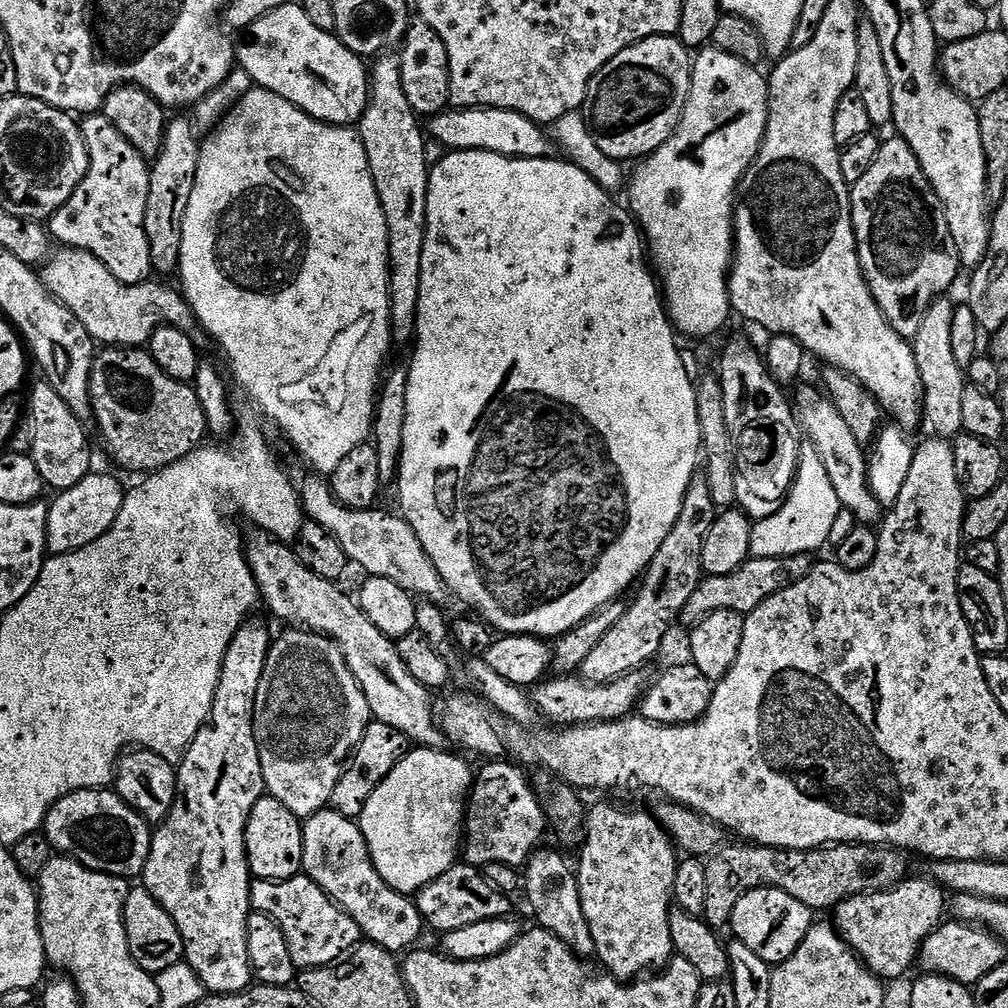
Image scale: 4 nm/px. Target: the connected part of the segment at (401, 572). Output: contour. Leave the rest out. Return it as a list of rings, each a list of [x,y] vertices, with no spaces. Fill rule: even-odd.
[[[312,474],[304,485],[301,483],[298,491],[305,517],[318,522],[318,526],[326,526],[326,530],[338,538],[342,550],[346,550],[349,561],[355,567],[357,564],[364,574],[389,579],[413,597],[425,598],[431,604],[448,606],[453,603],[452,591],[446,586],[442,574],[438,574],[438,566],[430,562],[422,542],[418,542],[418,534],[414,534],[403,515],[391,516],[377,510],[359,512],[342,506],[342,502],[334,498],[329,481],[316,474]]]

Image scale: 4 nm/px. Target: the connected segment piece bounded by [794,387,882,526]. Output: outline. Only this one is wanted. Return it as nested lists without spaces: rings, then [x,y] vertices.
[[[819,387],[795,389],[794,411],[798,417],[799,427],[803,435],[809,436],[811,447],[815,448],[822,466],[826,466],[826,474],[830,476],[830,486],[834,486],[834,494],[838,494],[841,508],[853,514],[853,518],[864,526],[876,526],[882,520],[882,505],[876,501],[872,487],[868,485],[868,461],[865,445],[850,434],[850,426],[842,414],[834,406],[832,397],[825,394]]]

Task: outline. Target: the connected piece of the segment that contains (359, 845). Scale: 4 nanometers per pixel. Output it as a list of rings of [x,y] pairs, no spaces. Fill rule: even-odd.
[[[325,810],[307,817],[303,826],[303,875],[309,876],[338,907],[346,910],[346,914],[358,922],[361,933],[371,943],[393,954],[411,949],[420,931],[425,931],[425,922],[416,909],[415,899],[394,891],[380,877],[370,858],[370,850],[359,823],[337,812]]]

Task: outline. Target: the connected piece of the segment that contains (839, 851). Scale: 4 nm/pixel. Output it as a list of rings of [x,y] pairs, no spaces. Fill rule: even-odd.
[[[751,842],[725,843],[717,847],[716,851],[707,857],[704,869],[706,870],[706,906],[704,919],[707,924],[717,930],[723,929],[732,918],[734,906],[738,906],[738,898],[742,898],[750,890],[765,886],[778,886],[786,894],[798,898],[807,908],[835,909],[846,898],[861,896],[864,892],[878,892],[893,887],[909,875],[908,860],[901,849],[879,844],[829,844],[823,848],[811,848],[809,852],[786,850],[785,848],[766,848]]]

